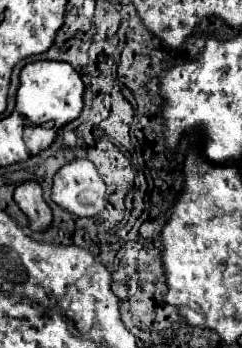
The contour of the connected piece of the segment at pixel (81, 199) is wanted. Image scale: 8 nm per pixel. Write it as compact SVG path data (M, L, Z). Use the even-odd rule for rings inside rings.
M87 158L65 164L53 178L51 200L75 216L95 216L103 210L105 182Z

